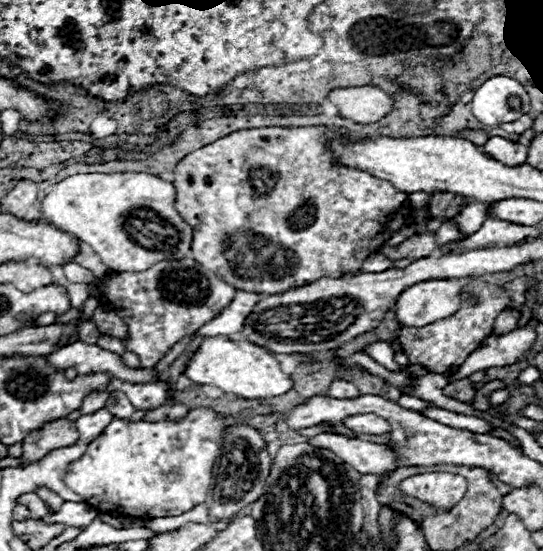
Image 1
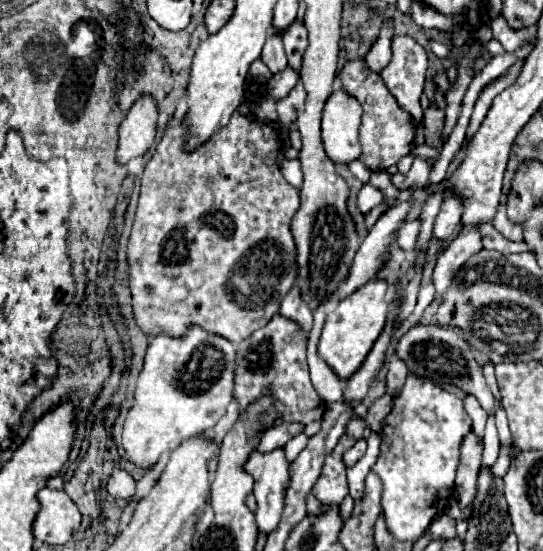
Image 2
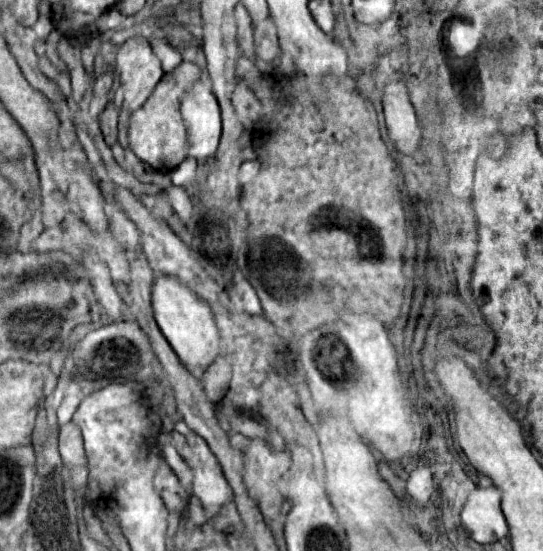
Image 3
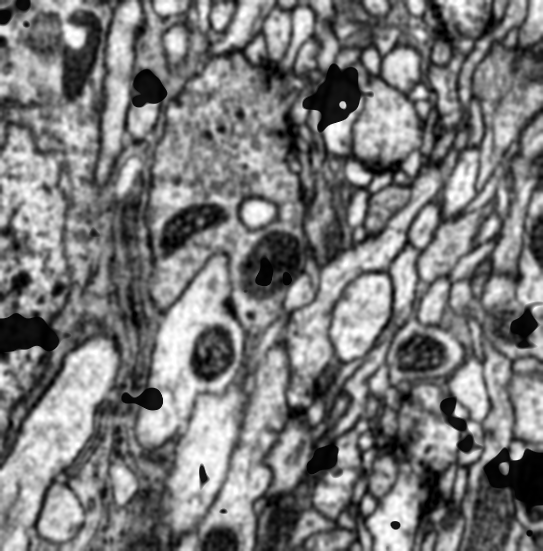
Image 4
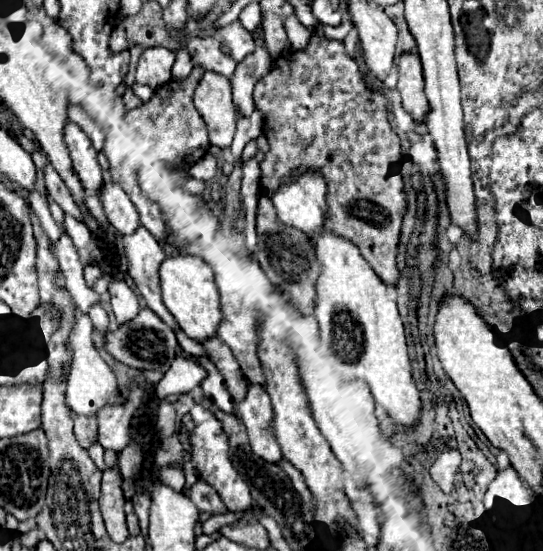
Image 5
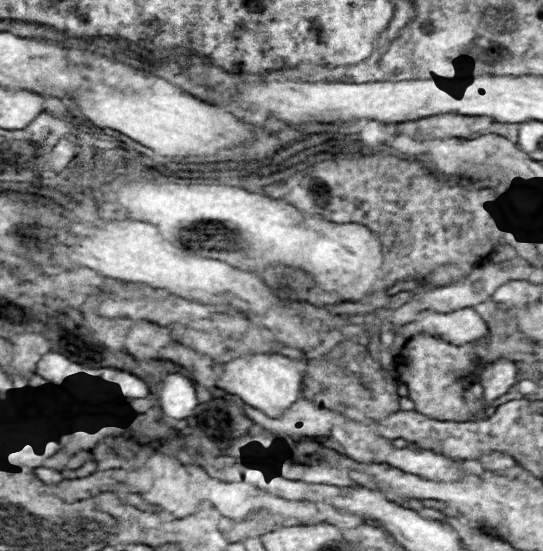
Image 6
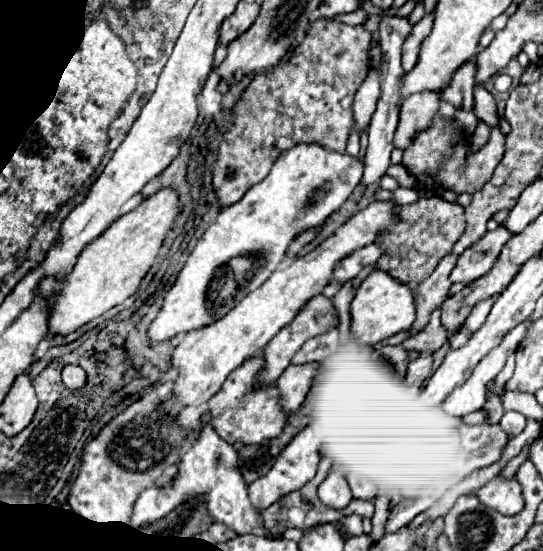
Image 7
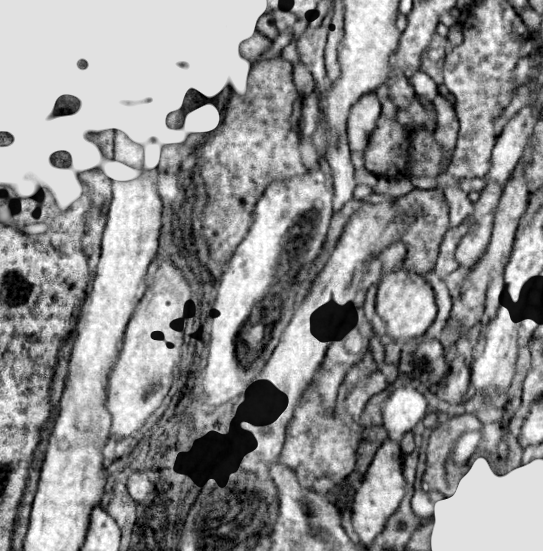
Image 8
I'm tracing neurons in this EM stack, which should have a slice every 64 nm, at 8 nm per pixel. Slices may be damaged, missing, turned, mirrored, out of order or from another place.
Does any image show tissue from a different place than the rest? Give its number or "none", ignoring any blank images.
none

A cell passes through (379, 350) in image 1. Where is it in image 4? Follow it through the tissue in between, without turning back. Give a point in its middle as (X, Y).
(356, 217)

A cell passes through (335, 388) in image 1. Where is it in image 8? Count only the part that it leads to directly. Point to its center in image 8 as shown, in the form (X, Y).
(475, 243)

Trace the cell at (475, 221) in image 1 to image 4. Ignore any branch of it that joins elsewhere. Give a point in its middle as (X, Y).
(277, 33)

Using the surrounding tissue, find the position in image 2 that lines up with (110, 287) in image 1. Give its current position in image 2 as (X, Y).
(236, 434)

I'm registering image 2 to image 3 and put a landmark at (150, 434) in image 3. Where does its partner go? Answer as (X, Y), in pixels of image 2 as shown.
(392, 434)

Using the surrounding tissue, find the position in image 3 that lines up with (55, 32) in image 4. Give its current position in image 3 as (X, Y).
(487, 32)

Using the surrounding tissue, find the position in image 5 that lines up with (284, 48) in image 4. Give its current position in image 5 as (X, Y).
(270, 43)

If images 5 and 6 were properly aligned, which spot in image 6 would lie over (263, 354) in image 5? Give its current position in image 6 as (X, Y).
(186, 316)

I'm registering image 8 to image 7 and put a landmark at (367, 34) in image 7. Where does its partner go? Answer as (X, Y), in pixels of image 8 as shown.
(287, 64)

